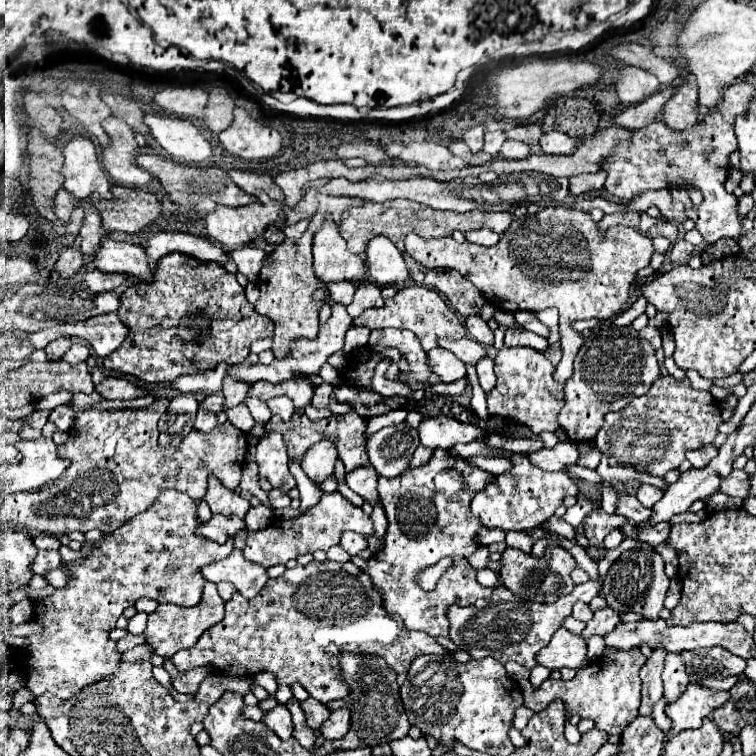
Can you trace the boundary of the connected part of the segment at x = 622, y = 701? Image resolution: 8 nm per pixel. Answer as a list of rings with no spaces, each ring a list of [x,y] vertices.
[[[637,648],[628,652],[614,652],[600,661],[592,661],[588,667],[580,669],[574,679],[564,681],[564,679],[548,679],[542,683],[538,691],[532,691],[532,685],[528,681],[528,671],[522,669],[518,663],[506,663],[506,671],[514,681],[518,681],[522,695],[524,695],[524,705],[530,707],[532,711],[542,711],[548,703],[552,703],[556,697],[564,701],[564,711],[568,717],[580,715],[582,719],[592,719],[596,721],[596,727],[600,731],[606,731],[608,735],[622,735],[622,729],[638,717],[638,707],[640,707],[640,677],[638,671],[646,663],[646,657]]]

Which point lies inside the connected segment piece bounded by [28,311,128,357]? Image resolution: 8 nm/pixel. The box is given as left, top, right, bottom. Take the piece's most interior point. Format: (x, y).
(105, 333)

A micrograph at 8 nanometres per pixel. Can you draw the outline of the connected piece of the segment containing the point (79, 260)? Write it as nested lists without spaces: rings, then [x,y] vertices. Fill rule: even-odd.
[[[78,237],[72,247],[62,249],[60,259],[58,259],[58,263],[56,263],[56,271],[58,271],[62,277],[66,277],[66,279],[74,277],[74,275],[84,267],[84,255],[82,255],[82,251],[80,251],[80,241],[82,241],[82,239]]]

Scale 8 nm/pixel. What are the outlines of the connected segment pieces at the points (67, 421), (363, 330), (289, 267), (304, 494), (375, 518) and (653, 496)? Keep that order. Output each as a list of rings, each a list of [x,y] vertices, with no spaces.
[[[58,405],[56,409],[52,409],[48,421],[52,421],[60,431],[70,431],[74,425],[74,409],[70,405]]]
[[[350,327],[346,331],[346,339],[344,339],[344,353],[350,353],[358,347],[364,347],[366,341],[368,341],[368,335],[370,335],[370,329],[368,327]]]
[[[318,195],[320,207],[318,213],[312,217],[310,227],[304,231],[304,235],[298,241],[286,239],[282,245],[276,245],[274,251],[264,259],[264,265],[258,275],[258,289],[260,289],[260,299],[256,301],[254,309],[260,315],[266,315],[274,321],[274,343],[272,343],[272,353],[278,359],[284,359],[290,355],[288,345],[296,339],[314,339],[318,335],[318,311],[322,305],[328,301],[316,301],[314,291],[316,289],[328,289],[326,283],[318,281],[312,271],[312,241],[314,233],[322,227],[324,215],[330,213],[332,217],[340,217],[342,209],[350,205],[358,205],[358,199],[350,197],[328,197],[328,195]]]
[[[290,461],[290,471],[292,471],[294,479],[296,479],[296,487],[299,490],[300,509],[306,511],[306,509],[314,507],[320,501],[320,497],[324,495],[322,489],[318,489],[318,485],[314,485],[306,475],[300,475],[300,463],[298,461]]]
[[[376,503],[376,507],[374,507],[374,513],[372,513],[372,523],[374,523],[374,535],[376,537],[384,537],[384,533],[386,533],[386,515],[382,513],[382,505],[380,503]]]
[[[640,485],[638,493],[636,493],[638,501],[640,501],[644,507],[652,507],[662,495],[664,495],[664,491],[658,489],[658,487],[654,487],[654,485]]]

